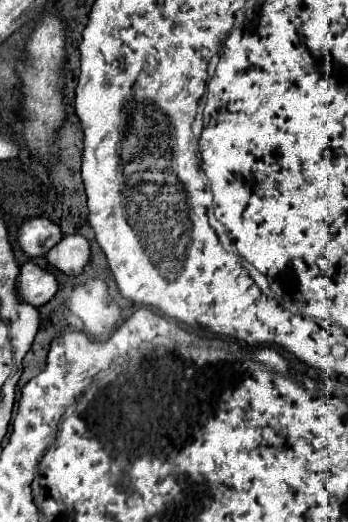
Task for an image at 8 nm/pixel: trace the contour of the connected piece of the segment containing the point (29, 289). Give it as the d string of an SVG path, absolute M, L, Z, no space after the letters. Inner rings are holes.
M32 261L22 265L20 279L18 279L18 293L24 301L40 307L56 295L58 287L60 287L60 283L58 283L54 271L42 269L40 265L36 265Z

